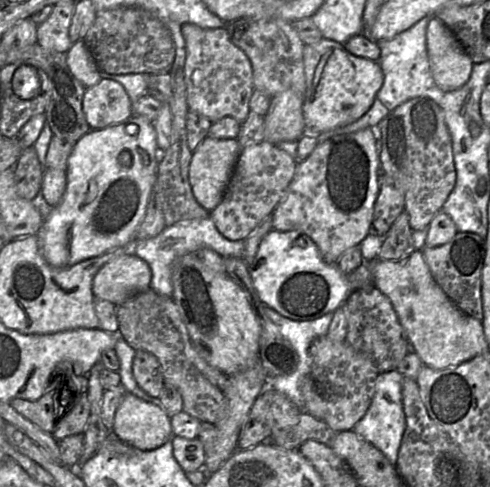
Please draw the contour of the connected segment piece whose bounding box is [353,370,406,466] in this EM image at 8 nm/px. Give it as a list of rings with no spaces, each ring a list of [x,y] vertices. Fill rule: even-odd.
[[[397,370],[380,373],[375,382],[375,392],[371,405],[353,431],[377,448],[395,466],[401,440],[405,431],[405,413],[402,403],[402,383],[405,377]]]

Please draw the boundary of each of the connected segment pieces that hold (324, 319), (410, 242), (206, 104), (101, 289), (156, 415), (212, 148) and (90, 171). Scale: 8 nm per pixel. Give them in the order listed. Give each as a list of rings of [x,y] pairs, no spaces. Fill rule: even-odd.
[[[261,303],[261,311],[277,327],[280,334],[293,346],[298,355],[298,363],[295,371],[302,362],[311,359],[309,347],[318,337],[327,335],[333,313],[327,313],[319,318],[296,321],[286,318],[270,307]]]
[[[403,210],[386,234],[378,258],[385,261],[397,261],[408,257],[414,251],[416,247],[409,226],[409,216]]]
[[[189,23],[182,26],[182,34],[186,43],[184,77],[188,110],[212,123],[231,117],[243,124],[254,91],[253,70],[247,55],[231,41],[227,28],[204,29]]]
[[[125,253],[104,265],[95,275],[92,291],[96,299],[122,304],[150,288],[151,269],[135,253]]]
[[[126,392],[116,411],[112,432],[140,450],[154,450],[172,436],[170,416],[159,405]]]
[[[206,137],[193,153],[189,167],[189,182],[197,202],[209,213],[221,202],[240,153],[237,139]]]
[[[132,115],[125,122],[104,129],[90,130],[75,144],[66,168],[66,190],[61,202],[51,208],[37,232],[39,248],[46,262],[55,268],[71,267],[116,248],[127,247],[135,239],[156,183],[160,162],[157,134],[153,122]]]

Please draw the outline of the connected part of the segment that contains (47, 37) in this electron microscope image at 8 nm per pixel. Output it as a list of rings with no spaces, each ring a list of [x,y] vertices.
[[[61,1],[50,16],[37,27],[37,43],[51,52],[66,53],[73,46],[69,37],[76,2]]]

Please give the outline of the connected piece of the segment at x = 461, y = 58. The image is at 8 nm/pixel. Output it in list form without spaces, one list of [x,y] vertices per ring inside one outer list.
[[[435,16],[426,28],[426,47],[431,75],[441,90],[456,90],[468,80],[474,63],[454,33]]]

